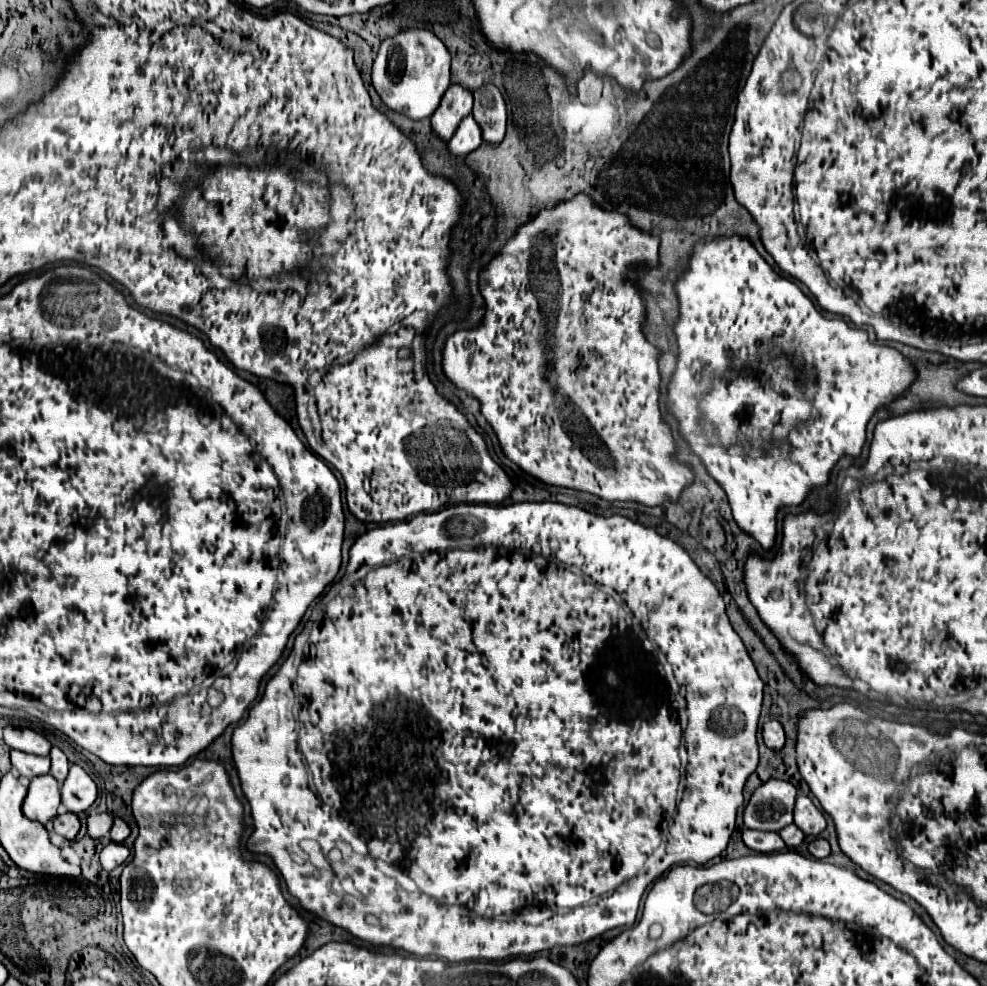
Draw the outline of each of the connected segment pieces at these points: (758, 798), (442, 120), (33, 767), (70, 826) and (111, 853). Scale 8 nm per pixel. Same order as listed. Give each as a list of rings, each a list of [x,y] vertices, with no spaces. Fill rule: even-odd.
[[[768,780],[750,798],[744,810],[744,826],[778,832],[794,822],[796,788],[784,780]]]
[[[452,84],[446,90],[438,110],[430,118],[430,126],[432,126],[434,136],[448,142],[452,138],[454,130],[458,128],[460,120],[464,116],[468,116],[470,112],[472,112],[472,94],[464,88],[460,88],[458,84]]]
[[[12,750],[10,758],[12,758],[12,766],[20,772],[20,776],[26,776],[26,778],[42,776],[42,774],[48,774],[48,770],[50,770],[48,756],[44,758],[44,756],[34,756],[34,754]]]
[[[60,812],[54,818],[54,832],[64,836],[66,840],[74,840],[80,830],[80,820],[74,812]]]
[[[110,842],[108,846],[102,848],[102,852],[100,852],[100,862],[102,862],[104,870],[114,870],[114,868],[120,866],[128,856],[130,856],[130,850],[128,850],[124,844]]]

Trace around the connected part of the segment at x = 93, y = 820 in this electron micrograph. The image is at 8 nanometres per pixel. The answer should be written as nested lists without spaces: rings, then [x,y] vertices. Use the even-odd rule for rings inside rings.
[[[108,812],[90,814],[90,816],[88,816],[88,834],[90,834],[92,838],[104,838],[104,836],[110,832],[112,822],[114,822],[114,816],[108,814]]]

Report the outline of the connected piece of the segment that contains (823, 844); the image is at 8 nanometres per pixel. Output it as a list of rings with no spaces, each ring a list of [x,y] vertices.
[[[816,838],[816,840],[808,846],[808,850],[810,850],[810,854],[812,854],[814,858],[822,860],[822,858],[826,858],[826,856],[830,854],[830,844],[828,844],[828,840],[824,840],[824,838]]]

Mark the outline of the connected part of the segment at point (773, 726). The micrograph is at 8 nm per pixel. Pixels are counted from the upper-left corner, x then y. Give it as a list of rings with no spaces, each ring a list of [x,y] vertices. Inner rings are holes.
[[[768,720],[762,728],[762,738],[764,744],[772,750],[780,750],[784,746],[784,730],[782,724],[778,720]]]

